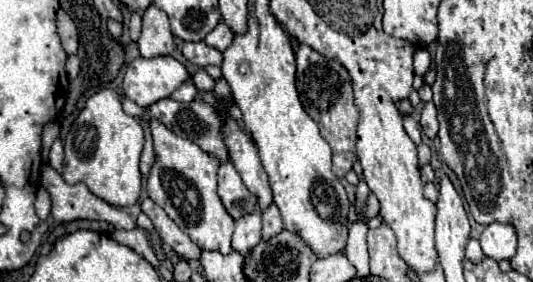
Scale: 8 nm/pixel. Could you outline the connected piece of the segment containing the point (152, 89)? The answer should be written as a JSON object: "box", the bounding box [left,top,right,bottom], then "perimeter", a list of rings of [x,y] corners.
{"box":[122,56,190,108],"perimeter":[[[172,56],[136,58],[126,66],[122,88],[130,100],[148,108],[150,104],[168,98],[178,86],[190,80],[186,66]]]}

